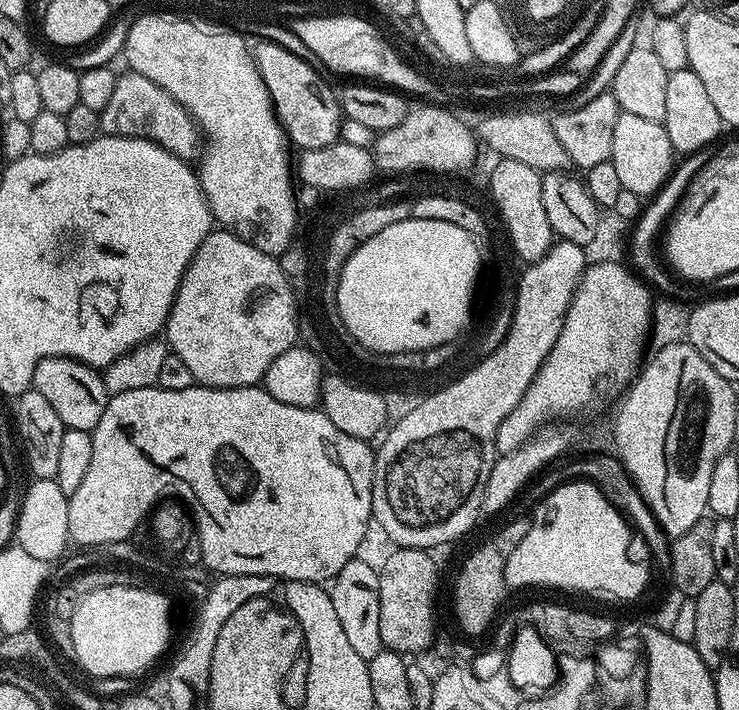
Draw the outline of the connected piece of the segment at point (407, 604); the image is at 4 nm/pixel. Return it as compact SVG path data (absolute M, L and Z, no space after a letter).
M396 548L384 560L384 565L379 565L380 585L378 586L378 630L382 630L382 642L384 648L390 652L398 652L401 654L409 654L408 652L421 652L422 654L429 651L427 647L429 636L429 605L432 597L433 575L438 571L438 565L432 561L433 553L423 548Z

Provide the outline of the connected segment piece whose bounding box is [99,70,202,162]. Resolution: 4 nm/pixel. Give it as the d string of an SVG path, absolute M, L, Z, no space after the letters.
M121 71L114 82L110 102L100 114L100 131L105 136L129 136L154 142L174 154L179 160L195 161L202 152L202 133L196 119L162 86L150 82L142 74Z

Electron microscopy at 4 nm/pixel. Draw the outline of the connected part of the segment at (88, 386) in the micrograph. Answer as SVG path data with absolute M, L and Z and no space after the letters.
M51 356L43 360L34 370L32 388L50 401L50 407L58 414L58 418L62 418L65 428L83 432L91 432L94 426L98 426L98 418L102 418L102 410L106 410L110 395L108 387L104 385L103 375L76 356Z

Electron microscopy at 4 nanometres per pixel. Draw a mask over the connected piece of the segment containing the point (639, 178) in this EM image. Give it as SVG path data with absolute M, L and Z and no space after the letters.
M621 112L618 122L614 122L614 150L611 161L626 190L633 191L641 198L654 197L672 175L672 156L674 157L674 149L670 134L666 134L661 121Z

